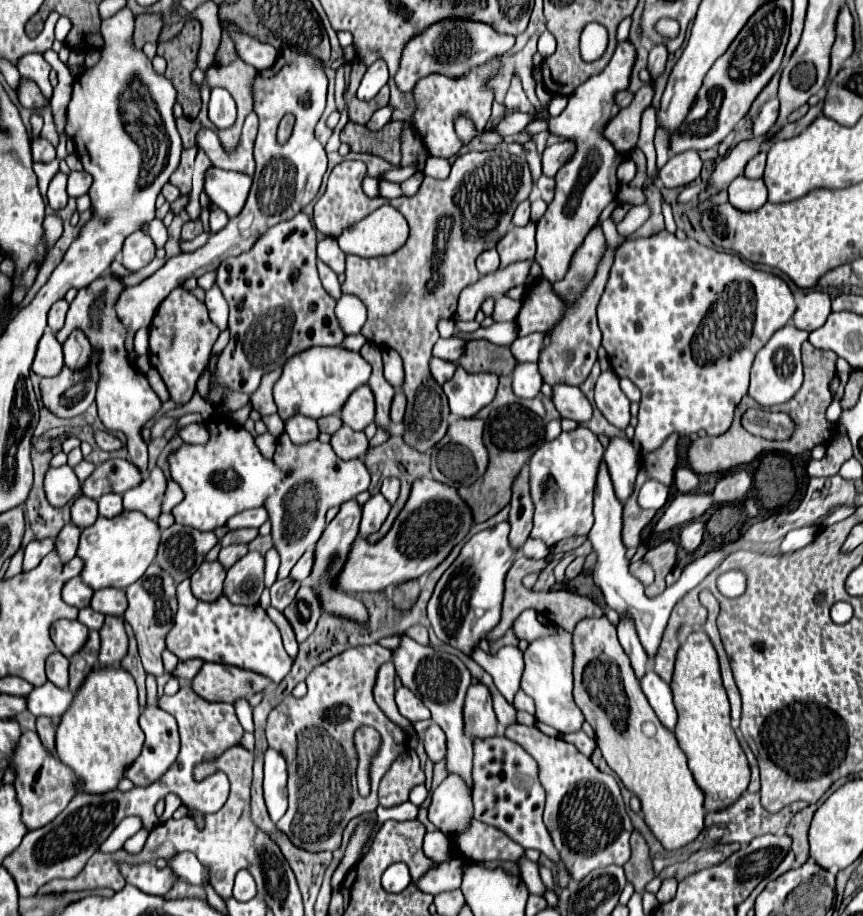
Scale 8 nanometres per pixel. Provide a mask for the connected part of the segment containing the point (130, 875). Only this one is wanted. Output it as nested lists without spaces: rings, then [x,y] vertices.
[[[119,863],[119,871],[125,875],[127,883],[151,895],[165,895],[175,881],[175,877],[167,867],[157,869],[153,863],[135,863],[135,865]]]

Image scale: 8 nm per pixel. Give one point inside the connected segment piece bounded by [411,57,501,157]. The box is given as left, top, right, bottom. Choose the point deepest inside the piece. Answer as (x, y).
(438, 98)

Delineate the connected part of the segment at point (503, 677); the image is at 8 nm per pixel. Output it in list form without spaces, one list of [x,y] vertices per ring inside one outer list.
[[[477,647],[475,655],[471,657],[493,677],[499,693],[513,704],[523,673],[523,653],[517,647],[503,647],[497,655],[483,655],[483,651]]]

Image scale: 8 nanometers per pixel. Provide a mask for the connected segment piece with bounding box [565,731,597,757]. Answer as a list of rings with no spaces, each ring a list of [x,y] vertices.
[[[577,731],[577,733],[571,733],[571,735],[565,735],[565,741],[569,741],[569,743],[573,743],[583,755],[591,755],[593,753],[593,749],[595,749],[595,739],[589,739],[583,731]]]

